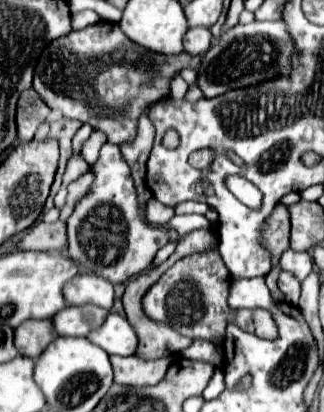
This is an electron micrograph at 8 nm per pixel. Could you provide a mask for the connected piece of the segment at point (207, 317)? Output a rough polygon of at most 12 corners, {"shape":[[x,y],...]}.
{"shape":[[218,251],[182,257],[142,307],[186,337],[222,343],[228,321],[264,339],[268,311],[226,305],[230,275]]}

